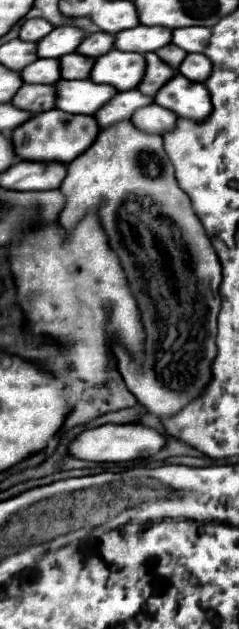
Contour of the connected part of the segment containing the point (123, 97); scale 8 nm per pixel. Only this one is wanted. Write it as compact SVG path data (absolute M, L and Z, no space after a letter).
M128 90L128 92L118 92L104 108L100 108L100 112L96 112L96 122L100 124L100 128L108 128L112 124L118 124L122 120L130 120L132 112L136 112L138 108L150 106L154 102L152 96L146 96L138 90Z

